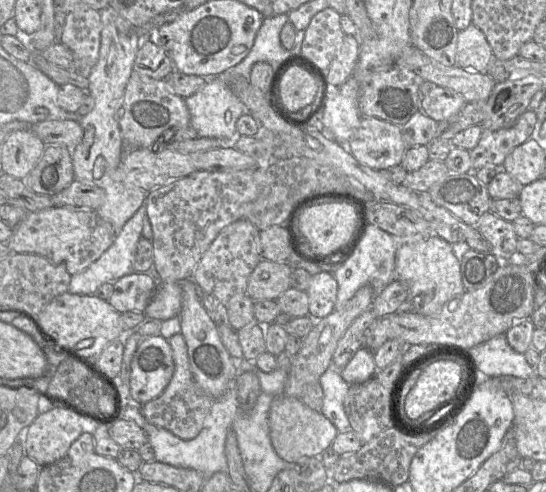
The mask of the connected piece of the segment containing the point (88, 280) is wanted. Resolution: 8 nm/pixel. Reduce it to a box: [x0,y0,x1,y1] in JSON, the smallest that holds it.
[68,202,146,295]

